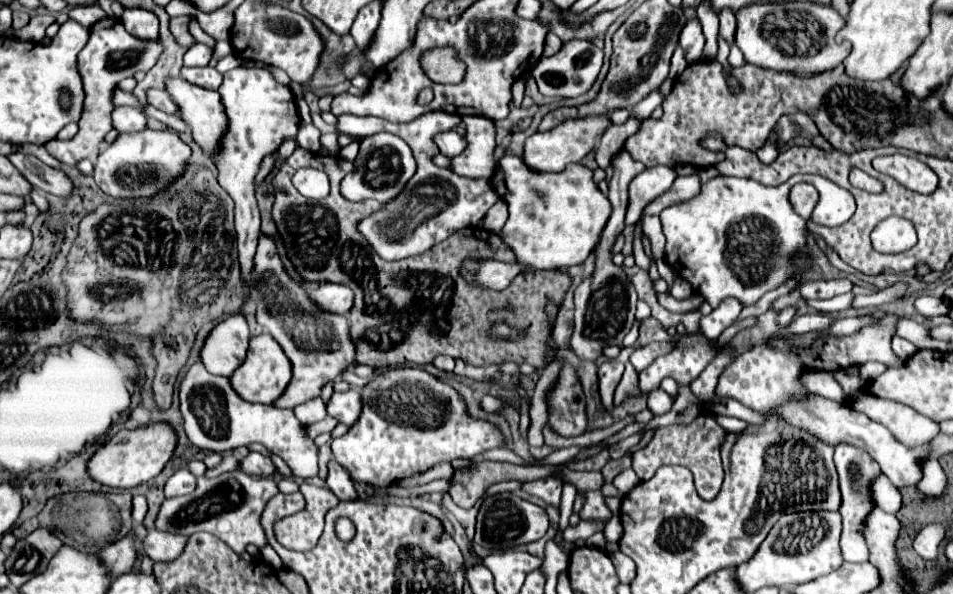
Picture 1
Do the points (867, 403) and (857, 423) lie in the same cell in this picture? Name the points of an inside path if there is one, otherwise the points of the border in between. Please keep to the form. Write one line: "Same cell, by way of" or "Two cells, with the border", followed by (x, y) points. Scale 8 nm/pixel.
Two cells, with the border (863, 414), (866, 414), (871, 420), (886, 426), (899, 442), (910, 447), (931, 441)

